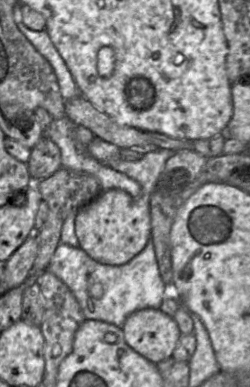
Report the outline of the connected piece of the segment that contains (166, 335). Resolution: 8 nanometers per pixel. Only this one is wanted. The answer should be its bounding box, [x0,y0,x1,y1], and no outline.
[121,308,182,364]

